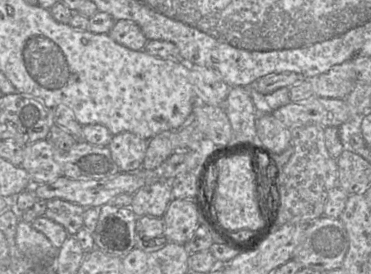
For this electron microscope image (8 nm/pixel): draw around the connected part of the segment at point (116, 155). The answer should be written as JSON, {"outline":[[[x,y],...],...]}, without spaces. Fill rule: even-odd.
{"outline":[[[132,132],[113,136],[108,147],[121,172],[139,171],[143,167],[148,141]]]}

